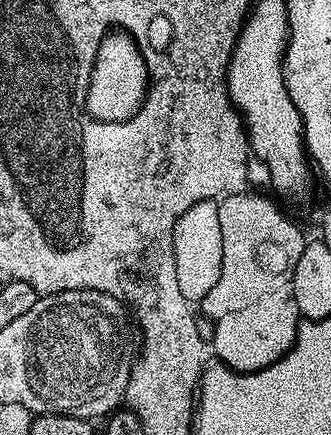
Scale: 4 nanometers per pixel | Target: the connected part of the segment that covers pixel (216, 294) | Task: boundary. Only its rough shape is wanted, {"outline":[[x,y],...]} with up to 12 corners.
{"outline":[[269,225],[225,235],[201,309],[223,369],[275,359],[299,323],[303,237]]}

